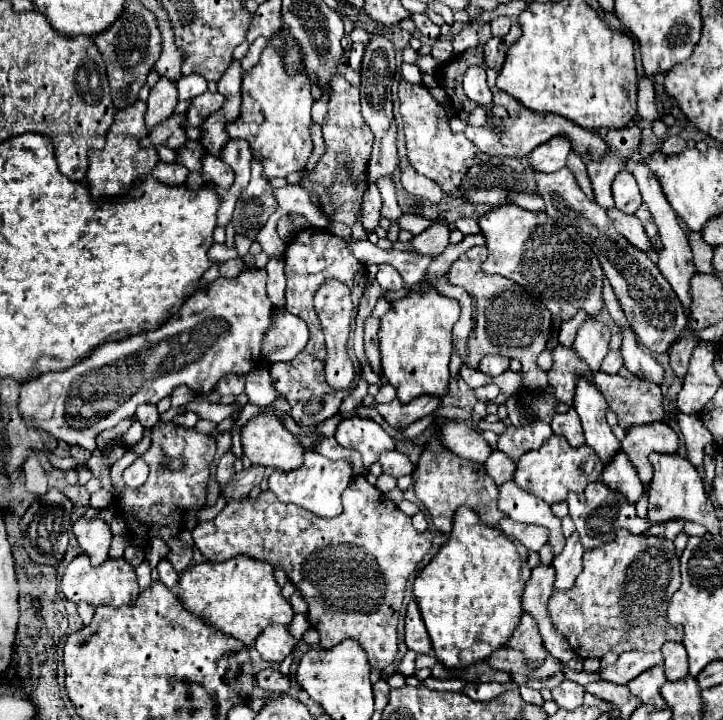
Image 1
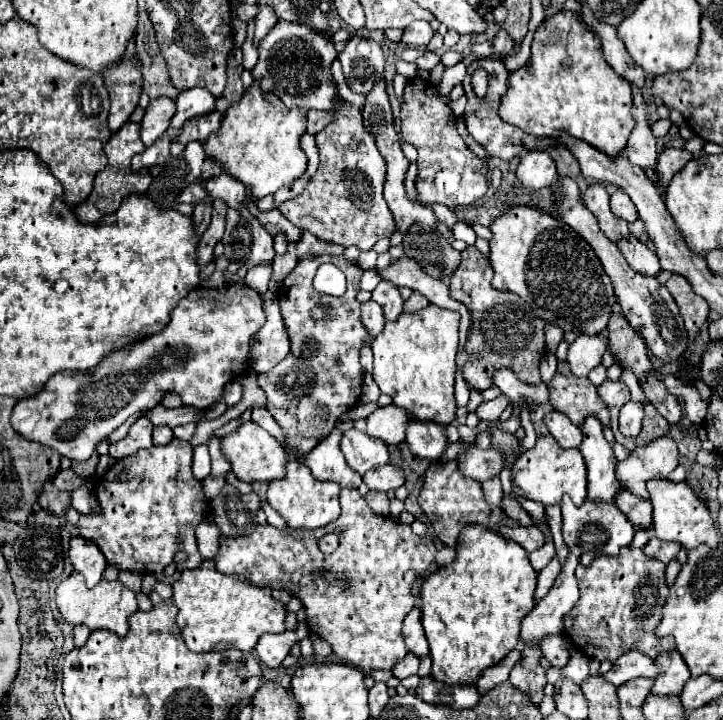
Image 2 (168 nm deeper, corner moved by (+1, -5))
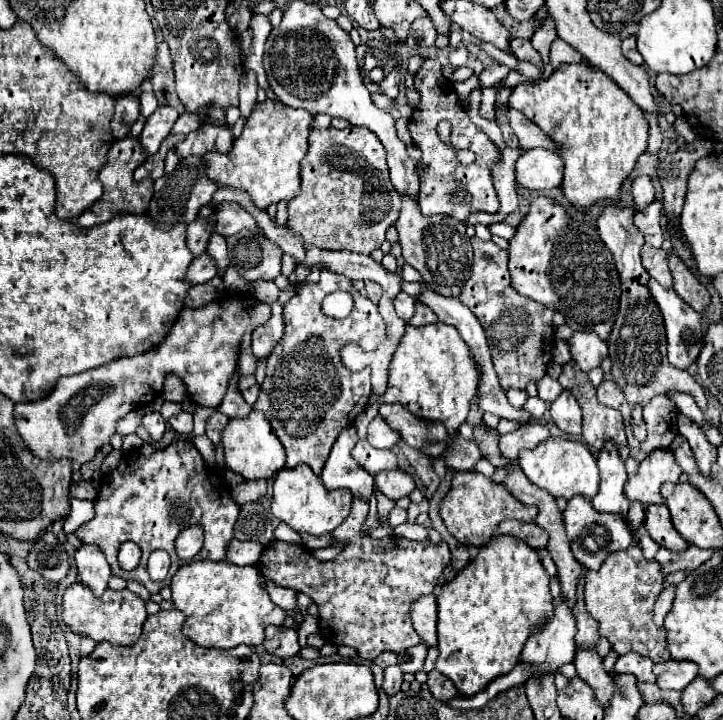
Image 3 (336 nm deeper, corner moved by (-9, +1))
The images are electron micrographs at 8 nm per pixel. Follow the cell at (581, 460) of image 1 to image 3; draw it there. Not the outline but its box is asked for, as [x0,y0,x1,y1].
[519,436,599,500]

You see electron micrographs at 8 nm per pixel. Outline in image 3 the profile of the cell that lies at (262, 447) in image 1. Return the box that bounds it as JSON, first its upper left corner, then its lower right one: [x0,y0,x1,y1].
[221,410,287,480]

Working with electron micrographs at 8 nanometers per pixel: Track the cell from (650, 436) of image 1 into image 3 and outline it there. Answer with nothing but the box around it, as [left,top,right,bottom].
[625,450,681,504]

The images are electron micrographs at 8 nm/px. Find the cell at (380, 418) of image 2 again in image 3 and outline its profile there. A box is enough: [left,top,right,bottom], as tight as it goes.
[367,416,399,448]

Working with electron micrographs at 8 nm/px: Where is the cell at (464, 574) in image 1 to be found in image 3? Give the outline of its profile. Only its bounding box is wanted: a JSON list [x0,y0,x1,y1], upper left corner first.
[435,534,553,696]

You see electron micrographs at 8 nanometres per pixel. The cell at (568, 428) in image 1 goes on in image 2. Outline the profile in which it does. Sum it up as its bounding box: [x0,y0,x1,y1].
[543,410,583,448]

